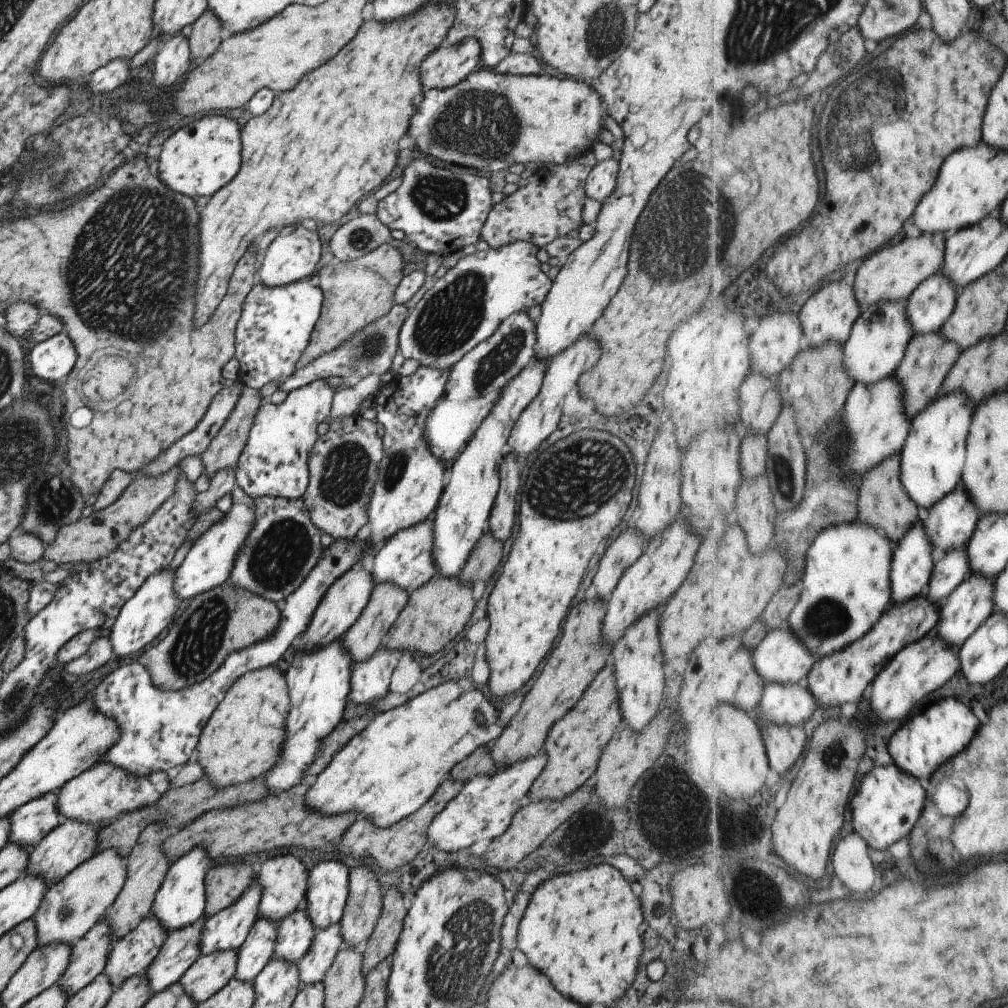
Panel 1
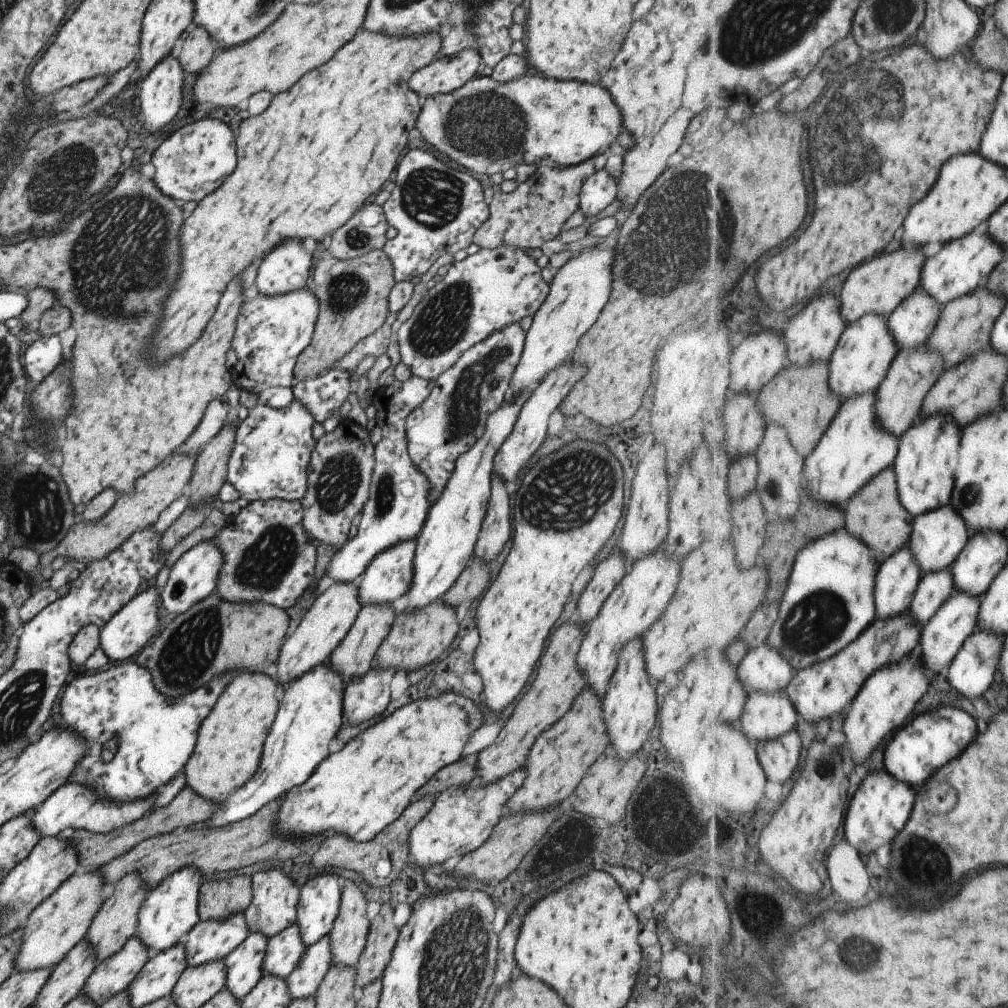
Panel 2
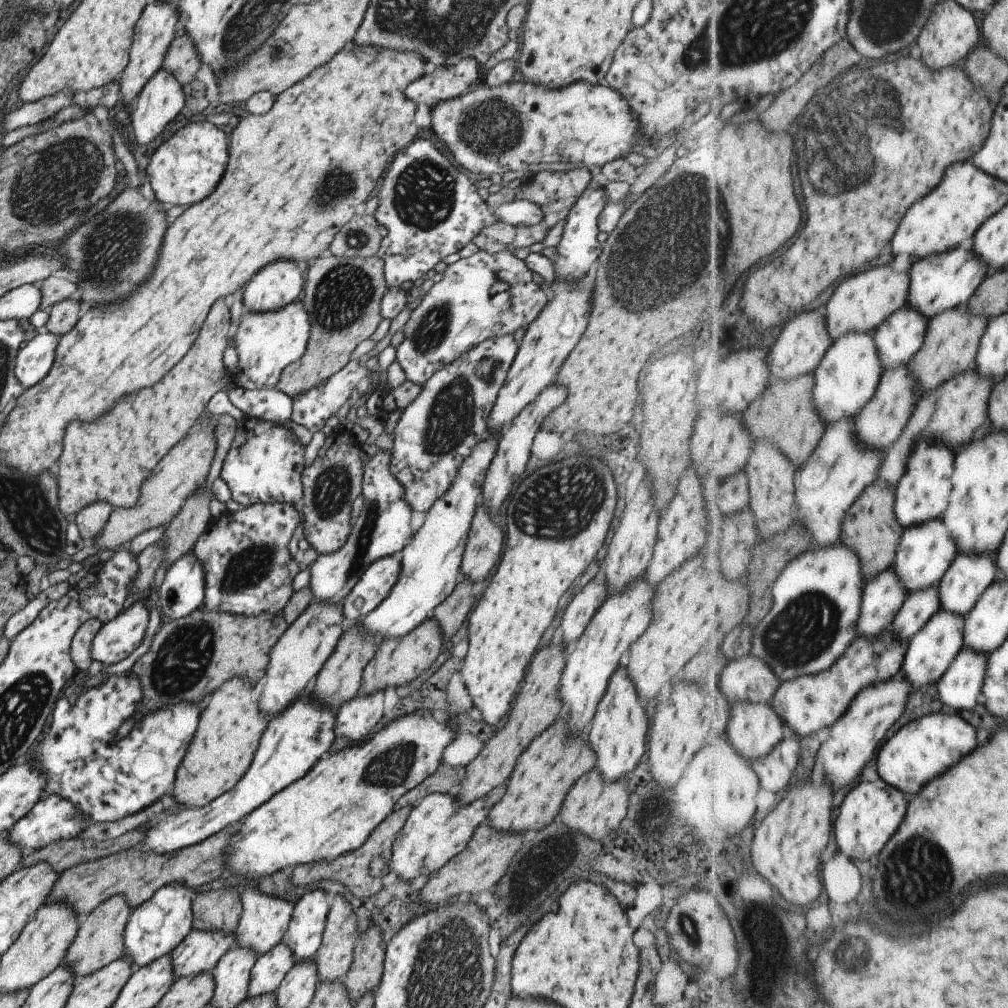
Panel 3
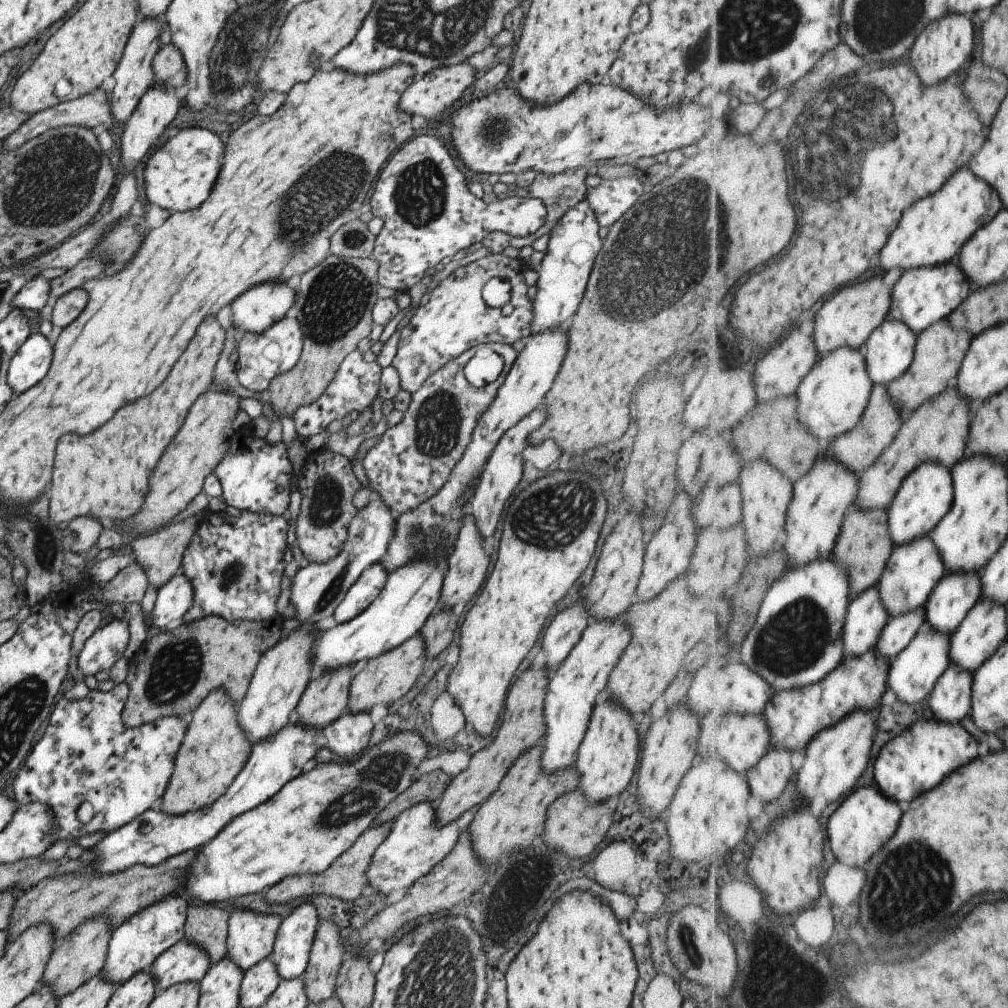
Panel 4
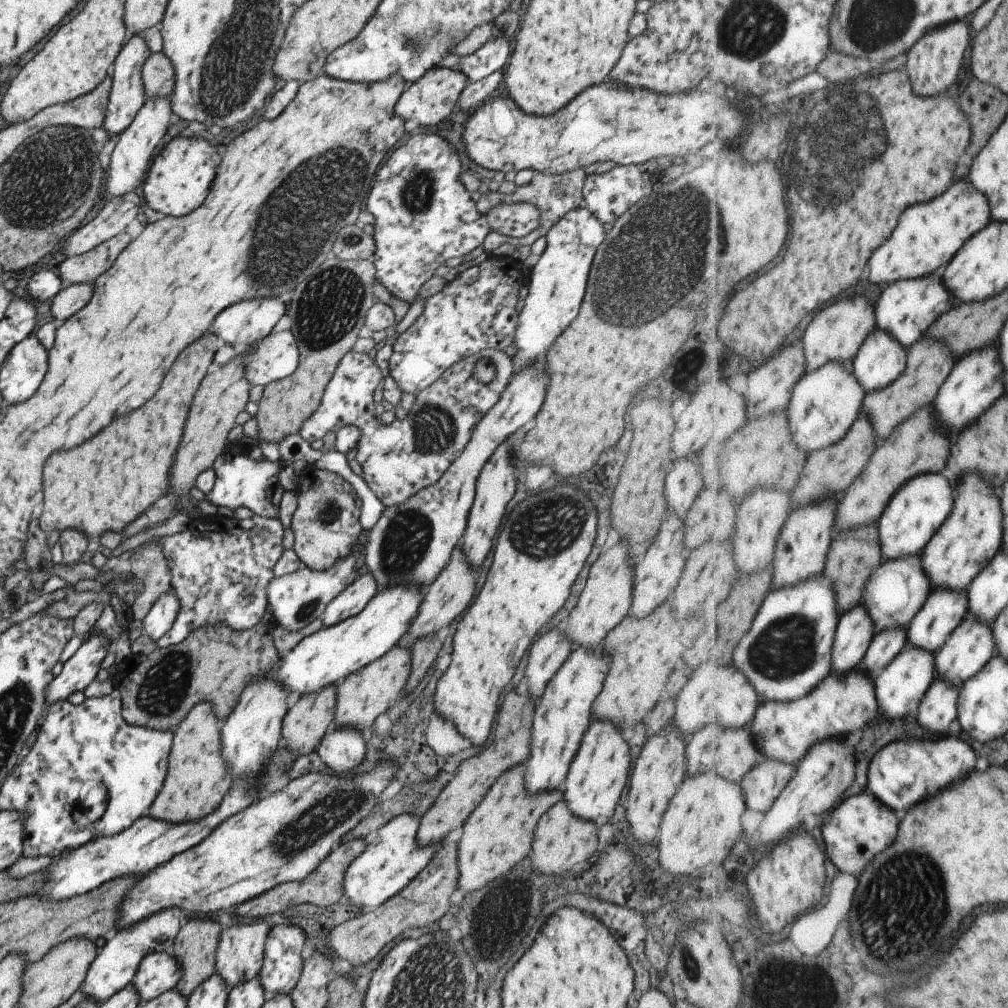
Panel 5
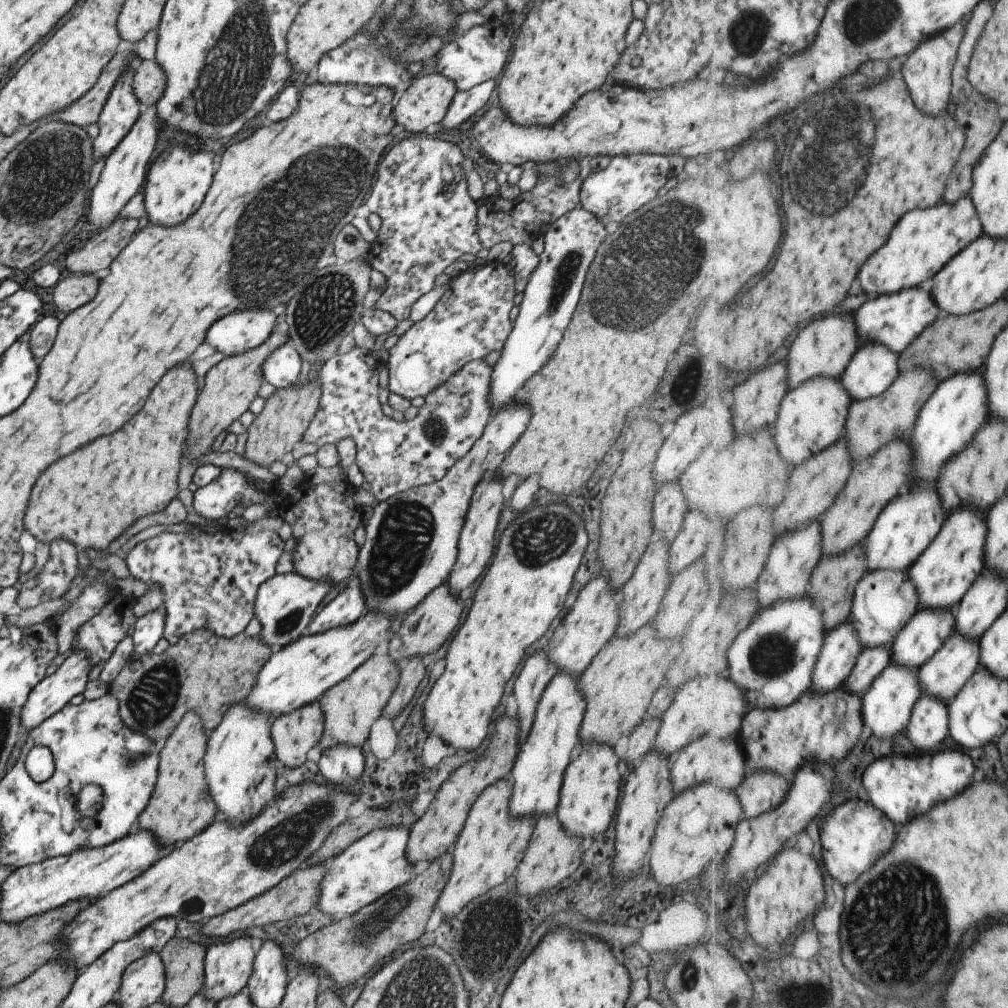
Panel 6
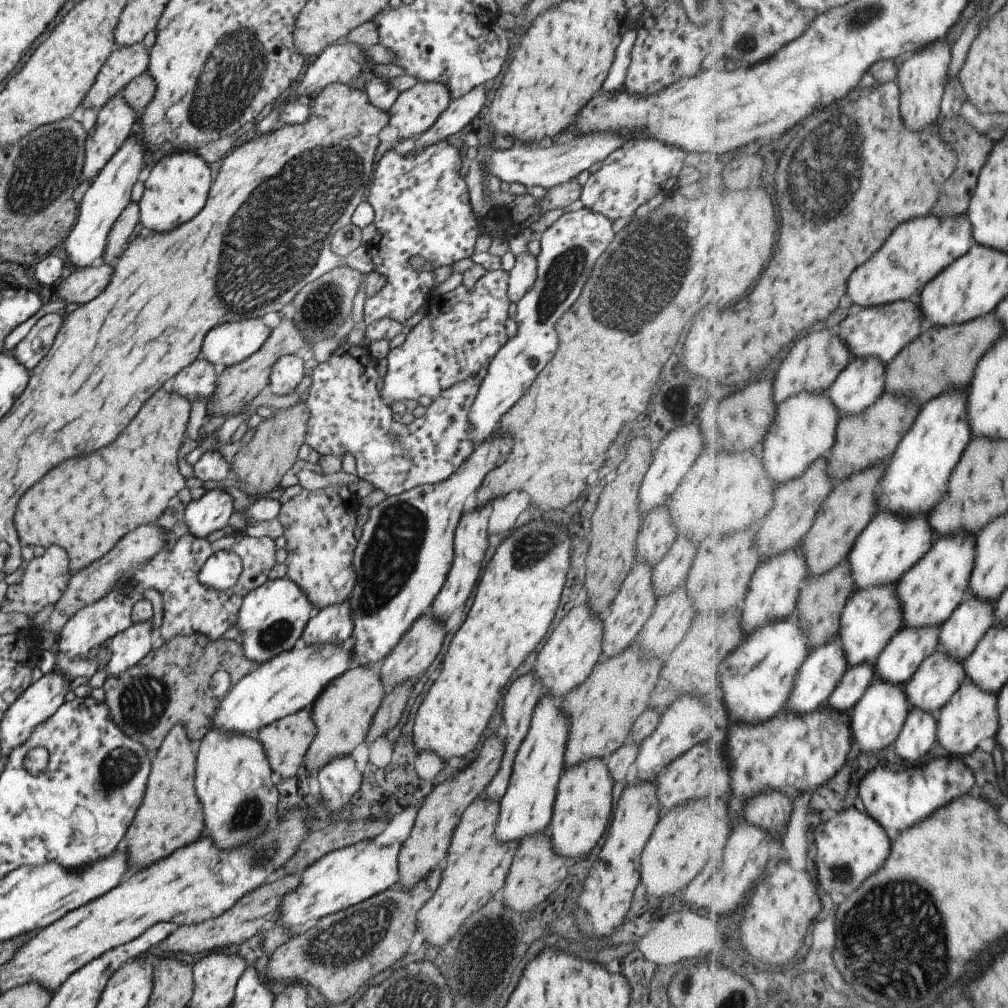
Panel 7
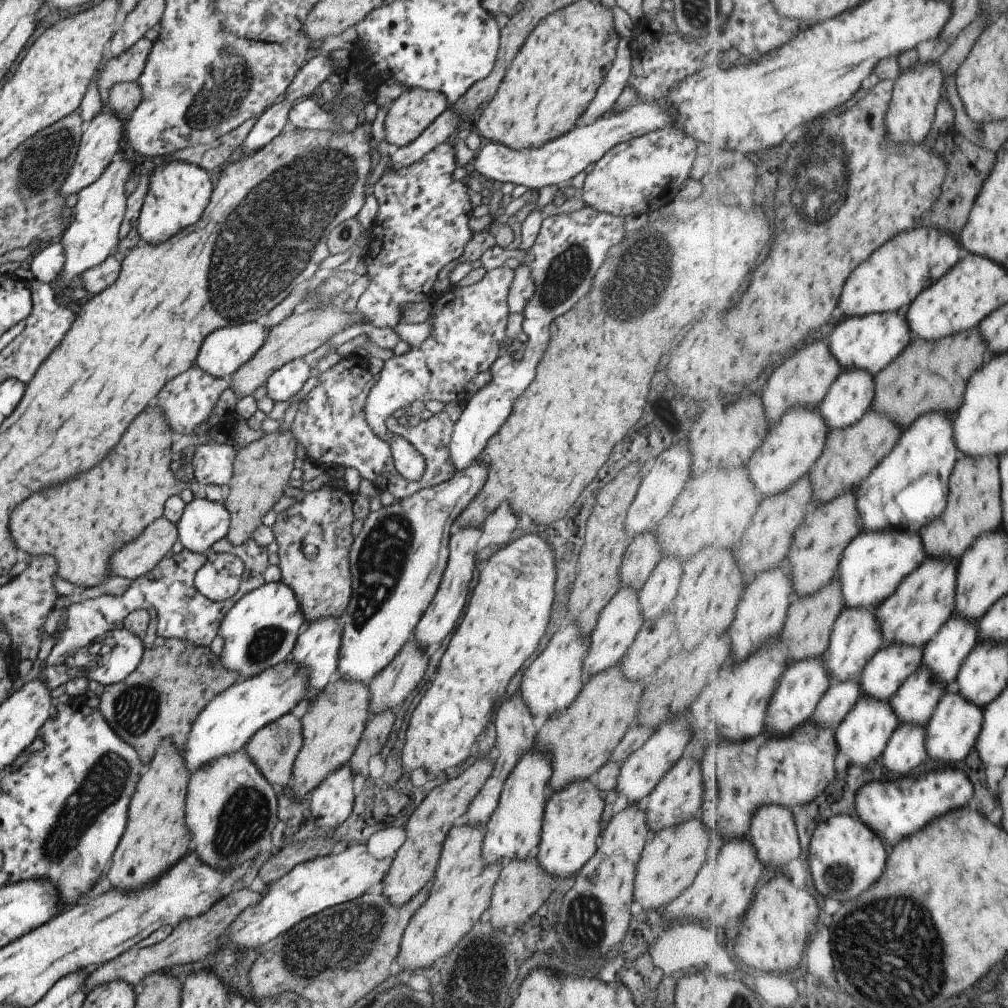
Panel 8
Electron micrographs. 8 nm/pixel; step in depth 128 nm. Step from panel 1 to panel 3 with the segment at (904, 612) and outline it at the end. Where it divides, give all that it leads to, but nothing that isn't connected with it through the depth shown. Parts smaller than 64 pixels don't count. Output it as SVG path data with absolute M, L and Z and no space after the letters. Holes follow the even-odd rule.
M892 627L875 638L858 636L845 654L827 671L783 682L772 700L773 706L784 718L789 734L797 734L799 738L813 737L821 728L831 724L833 726L864 688L899 674L899 670L903 670L909 647L910 640L896 637Z

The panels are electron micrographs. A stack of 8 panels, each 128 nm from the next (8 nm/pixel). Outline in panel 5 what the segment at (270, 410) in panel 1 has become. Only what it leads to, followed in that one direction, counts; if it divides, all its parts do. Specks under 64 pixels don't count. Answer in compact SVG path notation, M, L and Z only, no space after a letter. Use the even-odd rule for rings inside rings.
M238 441L228 442L225 450L214 460L212 469L215 475L214 485L204 495L211 504L223 506L223 508L248 508L253 515L274 519L278 516L279 497L284 490L277 481L279 468L277 461L271 462L267 459L255 460L247 455L247 448Z

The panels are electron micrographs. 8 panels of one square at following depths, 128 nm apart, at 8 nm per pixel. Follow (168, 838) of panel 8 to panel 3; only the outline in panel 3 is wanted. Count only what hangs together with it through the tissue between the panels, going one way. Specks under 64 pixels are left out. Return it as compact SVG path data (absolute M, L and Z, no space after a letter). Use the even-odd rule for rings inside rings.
M233 677L207 696L196 731L175 773L171 794L175 802L185 808L206 805L232 789L243 776L269 719L258 711L258 700L253 695L253 684Z

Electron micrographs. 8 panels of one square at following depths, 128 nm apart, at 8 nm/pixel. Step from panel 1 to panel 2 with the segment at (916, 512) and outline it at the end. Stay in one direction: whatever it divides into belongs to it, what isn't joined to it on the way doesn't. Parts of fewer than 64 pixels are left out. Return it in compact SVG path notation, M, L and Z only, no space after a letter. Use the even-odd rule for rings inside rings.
M893 466L888 467L867 486L861 488L845 508L846 530L853 537L860 537L869 546L879 564L908 547L913 533L914 519L901 504L898 491L896 470Z

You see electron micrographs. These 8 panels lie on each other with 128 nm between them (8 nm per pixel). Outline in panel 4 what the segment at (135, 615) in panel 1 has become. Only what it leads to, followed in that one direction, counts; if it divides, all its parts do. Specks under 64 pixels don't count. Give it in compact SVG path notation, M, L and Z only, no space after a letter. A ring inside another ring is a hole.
M127 618L108 619L85 642L77 655L77 672L81 676L109 670L129 642Z

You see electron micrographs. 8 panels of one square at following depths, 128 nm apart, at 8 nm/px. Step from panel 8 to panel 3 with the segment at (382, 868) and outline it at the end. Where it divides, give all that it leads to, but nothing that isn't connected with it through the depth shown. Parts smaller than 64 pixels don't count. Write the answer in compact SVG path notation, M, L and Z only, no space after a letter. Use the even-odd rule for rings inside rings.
M507 782L501 783L499 787L492 788L487 794L468 802L466 805L461 804L458 798L454 797L455 794L453 792L429 793L427 796L424 796L413 806L407 820L405 820L401 830L397 833L392 844L390 858L386 862L385 873L394 871L397 874L397 879L406 881L415 878L415 876L421 876L421 874L429 877L431 872L440 869L450 858L453 858L465 848L475 828L486 822L486 816L490 808L503 796L506 784Z

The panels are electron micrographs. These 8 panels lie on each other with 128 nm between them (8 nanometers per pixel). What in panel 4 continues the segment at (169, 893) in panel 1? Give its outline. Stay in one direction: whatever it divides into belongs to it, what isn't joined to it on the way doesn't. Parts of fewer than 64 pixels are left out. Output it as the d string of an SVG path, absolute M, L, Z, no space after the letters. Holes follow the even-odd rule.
M177 894L166 895L155 904L142 908L116 926L110 934L106 959L99 975L117 986L136 972L149 971L153 961L164 950L183 938L188 905L189 902Z

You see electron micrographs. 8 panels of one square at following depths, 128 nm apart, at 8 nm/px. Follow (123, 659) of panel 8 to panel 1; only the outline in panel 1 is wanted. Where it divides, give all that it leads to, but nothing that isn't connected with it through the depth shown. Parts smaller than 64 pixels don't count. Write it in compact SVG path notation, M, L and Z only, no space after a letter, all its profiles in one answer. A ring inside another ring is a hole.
M237 485L230 490L230 494L232 501L229 510L223 513L220 521L214 522L194 540L189 552L174 570L173 590L181 603L229 580L237 551L247 542L254 523L254 502Z

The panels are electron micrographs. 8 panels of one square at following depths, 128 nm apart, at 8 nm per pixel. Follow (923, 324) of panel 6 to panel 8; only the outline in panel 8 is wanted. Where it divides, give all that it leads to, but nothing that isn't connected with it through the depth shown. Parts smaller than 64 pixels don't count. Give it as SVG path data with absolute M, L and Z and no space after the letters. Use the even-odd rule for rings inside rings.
M897 311L873 313L865 316L845 318L843 324L830 336L830 347L833 354L844 368L867 369L874 376L887 368L911 344L913 328L908 321L907 313Z

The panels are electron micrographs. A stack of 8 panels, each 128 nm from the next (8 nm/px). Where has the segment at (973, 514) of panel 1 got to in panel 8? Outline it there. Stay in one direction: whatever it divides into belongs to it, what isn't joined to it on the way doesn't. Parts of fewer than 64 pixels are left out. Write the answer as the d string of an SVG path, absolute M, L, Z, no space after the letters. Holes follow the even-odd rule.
M877 608L843 609L835 623L829 648L824 654L828 662L833 684L845 681L859 681L866 664L874 654L884 647L884 634L880 623Z

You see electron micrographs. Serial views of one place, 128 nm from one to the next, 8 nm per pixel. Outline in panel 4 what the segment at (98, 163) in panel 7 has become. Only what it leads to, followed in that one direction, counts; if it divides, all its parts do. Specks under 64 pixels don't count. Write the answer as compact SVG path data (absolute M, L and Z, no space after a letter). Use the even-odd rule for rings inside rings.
M141 17L140 22L137 22L129 33L121 58L112 74L115 85L111 91L109 105L115 123L125 123L128 116L137 106L141 96L153 84L154 72L152 71L151 59L161 47L158 39L161 33L161 25L162 22L155 19L155 17Z

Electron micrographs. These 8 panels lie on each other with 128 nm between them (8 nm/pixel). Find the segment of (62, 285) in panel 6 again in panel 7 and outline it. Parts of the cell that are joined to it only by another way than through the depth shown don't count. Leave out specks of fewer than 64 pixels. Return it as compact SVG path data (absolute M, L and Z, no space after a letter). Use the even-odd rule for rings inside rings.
M98 262L89 268L73 268L57 282L52 290L66 304L85 304L105 288L111 278L111 267Z

